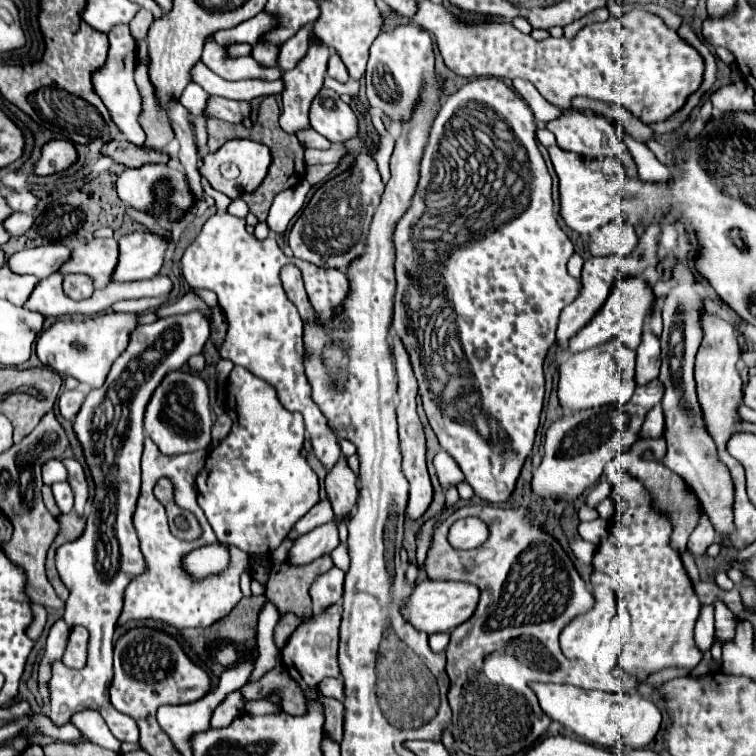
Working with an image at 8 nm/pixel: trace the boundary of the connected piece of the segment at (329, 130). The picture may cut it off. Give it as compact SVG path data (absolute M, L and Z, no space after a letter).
M322 87L312 101L310 109L310 127L324 135L332 143L342 143L356 137L358 133L358 115L350 105L328 87Z

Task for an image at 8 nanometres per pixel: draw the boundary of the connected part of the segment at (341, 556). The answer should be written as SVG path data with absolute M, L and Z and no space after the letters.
M340 543L340 547L338 547L338 549L334 549L334 551L330 553L330 557L332 557L332 561L334 561L334 565L336 565L338 569L348 571L350 557L348 557L348 551L346 551L346 545L344 545L344 543Z

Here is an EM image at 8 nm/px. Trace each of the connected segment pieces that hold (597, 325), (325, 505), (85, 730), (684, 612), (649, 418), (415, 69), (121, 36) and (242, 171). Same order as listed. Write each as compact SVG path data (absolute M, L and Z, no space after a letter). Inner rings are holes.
M622 277L616 287L612 289L612 295L608 297L608 301L602 305L602 309L596 313L596 317L592 317L592 321L588 321L588 325L584 329L580 329L566 347L566 355L570 357L572 353L578 353L582 349L592 349L596 345L602 345L604 341L610 341L612 337L618 337L628 349L636 349L640 345L640 335L642 335L642 325L644 319L650 311L654 303L654 293L652 293L652 285L638 279L638 277Z
M320 501L308 515L304 515L294 527L292 527L292 531L288 533L288 537L286 539L290 539L290 541L294 541L294 539L298 539L298 537L302 537L304 533L308 533L308 531L312 531L312 529L316 529L318 525L324 525L324 523L332 523L332 521L336 521L336 515L334 515L334 511L332 511L332 507L330 507L330 503L328 501Z
M80 711L80 713L74 713L72 715L72 723L82 731L82 735L104 747L104 749L110 749L110 751L116 751L120 749L120 741L116 741L116 737L112 737L112 731L108 729L108 725L104 725L104 719L96 713L96 711Z
M618 467L614 475L606 475L612 483L612 501L616 505L616 519L612 523L612 535L600 543L592 565L594 569L612 577L618 598L628 605L632 619L632 635L620 651L620 667L636 677L638 685L646 685L652 673L668 667L694 669L702 653L694 645L694 623L700 613L700 601L692 589L680 555L668 547L670 523L658 509L652 507L650 495L644 485ZM610 541L614 551L610 551ZM622 593L622 594L621 594Z
M656 405L646 415L646 421L644 421L642 429L640 429L640 439L662 437L662 433L664 433L664 415L662 415L662 407Z
M400 25L392 31L382 31L372 47L366 67L366 95L372 107L384 111L392 121L406 121L418 101L424 77L434 73L432 39L418 25Z
M116 25L110 33L110 49L108 49L108 61L96 69L96 73L92 73L92 83L96 93L100 95L100 99L104 101L106 109L110 111L112 121L116 121L116 127L120 129L120 135L124 141L132 141L134 145L142 145L144 143L144 131L138 125L138 113L140 113L140 95L138 89L134 85L134 67L136 67L136 57L134 57L134 49L136 49L136 41L132 39L128 25Z
M232 139L224 147L220 147L216 153L208 153L204 157L200 173L210 181L210 185L216 191L222 191L230 199L236 199L242 193L254 191L262 183L262 179L266 177L268 165L270 165L270 151L266 145L248 141L248 139Z

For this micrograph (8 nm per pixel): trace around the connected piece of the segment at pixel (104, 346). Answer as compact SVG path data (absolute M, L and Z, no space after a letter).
M106 313L84 321L56 321L44 329L36 341L36 355L44 367L60 375L76 377L88 387L100 387L114 363L126 349L128 335L136 329L136 315L132 313Z

